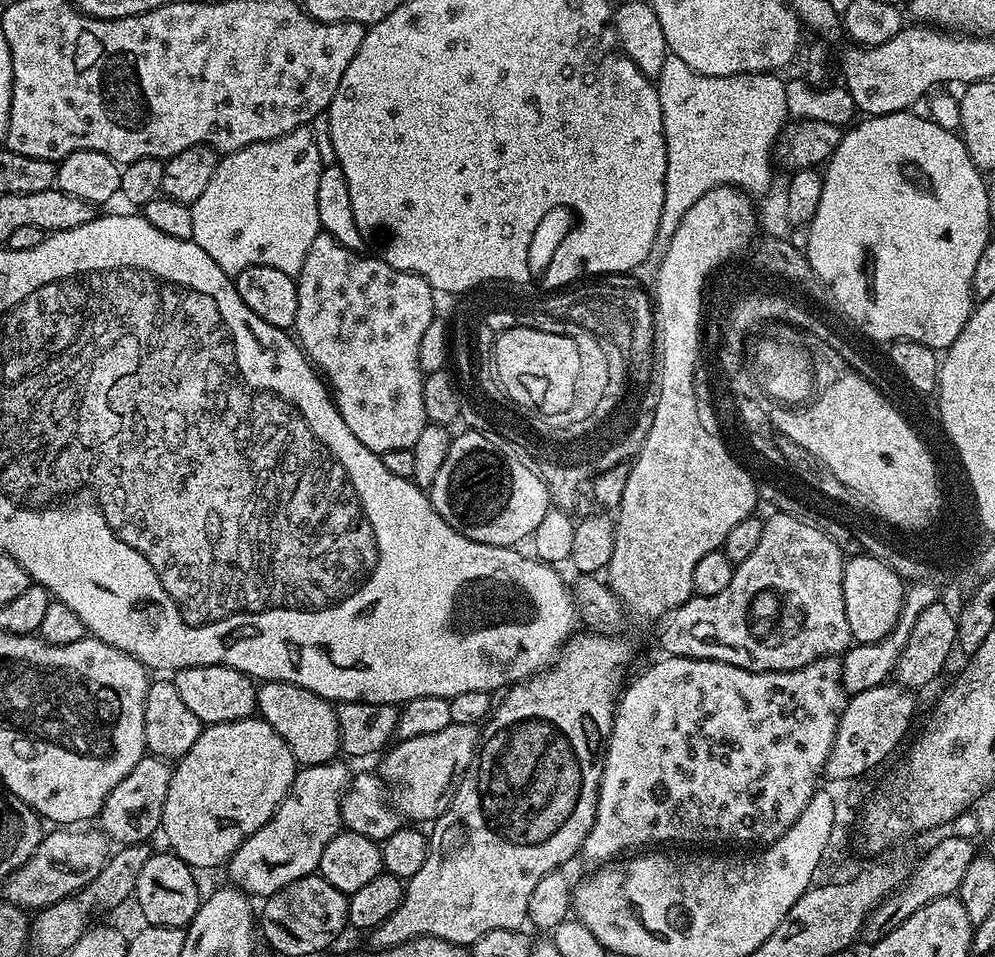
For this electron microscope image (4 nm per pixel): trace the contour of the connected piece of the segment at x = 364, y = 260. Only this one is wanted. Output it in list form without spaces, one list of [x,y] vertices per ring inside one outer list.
[[[321,230],[316,235],[306,254],[306,262],[302,264],[300,275],[295,277],[296,289],[298,290],[298,314],[294,325],[294,336],[304,355],[326,377],[332,399],[336,401],[336,409],[342,414],[342,422],[346,422],[346,426],[350,426],[354,438],[358,438],[358,442],[362,442],[362,446],[366,446],[371,452],[379,453],[402,450],[403,448],[412,449],[414,442],[418,442],[418,434],[422,434],[424,425],[429,423],[426,406],[422,406],[422,386],[424,385],[425,373],[420,370],[418,346],[422,346],[422,334],[426,334],[426,326],[430,326],[430,322],[434,318],[434,312],[432,312],[434,290],[424,281],[423,276],[416,276],[413,272],[399,272],[394,266],[381,260],[379,255],[364,255],[363,251],[355,252],[342,246],[329,232]]]

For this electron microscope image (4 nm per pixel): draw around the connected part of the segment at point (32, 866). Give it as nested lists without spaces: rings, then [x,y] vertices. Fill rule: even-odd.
[[[60,826],[52,831],[56,832],[45,831],[41,835],[38,850],[34,850],[34,854],[30,854],[28,861],[20,866],[14,874],[10,874],[7,880],[3,881],[3,899],[9,900],[14,906],[25,910],[49,908],[54,902],[65,900],[67,896],[75,896],[87,884],[94,882],[94,878],[98,878],[98,874],[102,874],[102,870],[107,866],[110,855],[110,841],[103,831],[76,832],[80,830],[73,830],[68,826]]]

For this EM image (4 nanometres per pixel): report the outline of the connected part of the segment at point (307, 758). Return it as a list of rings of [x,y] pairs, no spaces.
[[[266,680],[257,687],[256,707],[259,719],[266,721],[290,746],[297,765],[318,766],[337,759],[340,752],[340,735],[336,709],[329,701],[297,684],[281,680]]]

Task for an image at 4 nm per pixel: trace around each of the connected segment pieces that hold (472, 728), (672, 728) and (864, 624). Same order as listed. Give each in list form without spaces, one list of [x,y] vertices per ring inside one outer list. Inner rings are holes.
[[[447,724],[438,734],[422,734],[418,738],[408,738],[393,743],[383,753],[378,775],[386,785],[386,791],[392,801],[392,807],[400,813],[408,822],[420,822],[416,820],[428,820],[435,822],[441,814],[454,802],[454,794],[466,774],[466,770],[472,765],[476,755],[476,749],[480,746],[482,732],[475,724],[462,726],[461,724]]]
[[[665,655],[663,659],[664,660],[658,661],[657,664],[650,665],[641,676],[636,676],[633,680],[631,677],[630,683],[623,691],[621,691],[618,697],[616,715],[612,717],[612,732],[608,736],[606,747],[602,753],[600,789],[598,790],[598,802],[596,803],[594,822],[586,834],[584,847],[582,849],[582,856],[585,856],[585,858],[592,863],[592,866],[603,866],[609,862],[615,861],[617,858],[623,857],[629,850],[640,850],[645,846],[668,846],[664,844],[670,843],[671,840],[677,840],[680,844],[760,844],[756,846],[767,846],[772,844],[778,838],[782,838],[782,836],[786,834],[786,830],[790,830],[790,826],[794,826],[794,822],[798,822],[802,810],[806,810],[806,802],[810,802],[812,795],[817,792],[819,784],[816,783],[818,783],[819,780],[822,780],[822,777],[824,776],[824,767],[828,761],[828,755],[832,753],[834,734],[838,730],[838,722],[842,718],[846,703],[846,693],[842,686],[842,682],[840,681],[840,660],[837,659],[837,657],[823,656],[821,660],[815,660],[806,666],[802,666],[798,670],[790,670],[789,672],[751,672],[750,670],[742,670],[738,666],[730,666],[726,662],[695,660],[689,656]]]
[[[869,554],[847,557],[842,574],[842,594],[846,606],[846,622],[850,622],[853,641],[869,644],[886,638],[886,634],[890,634],[898,622],[905,591],[905,581],[886,562]]]

